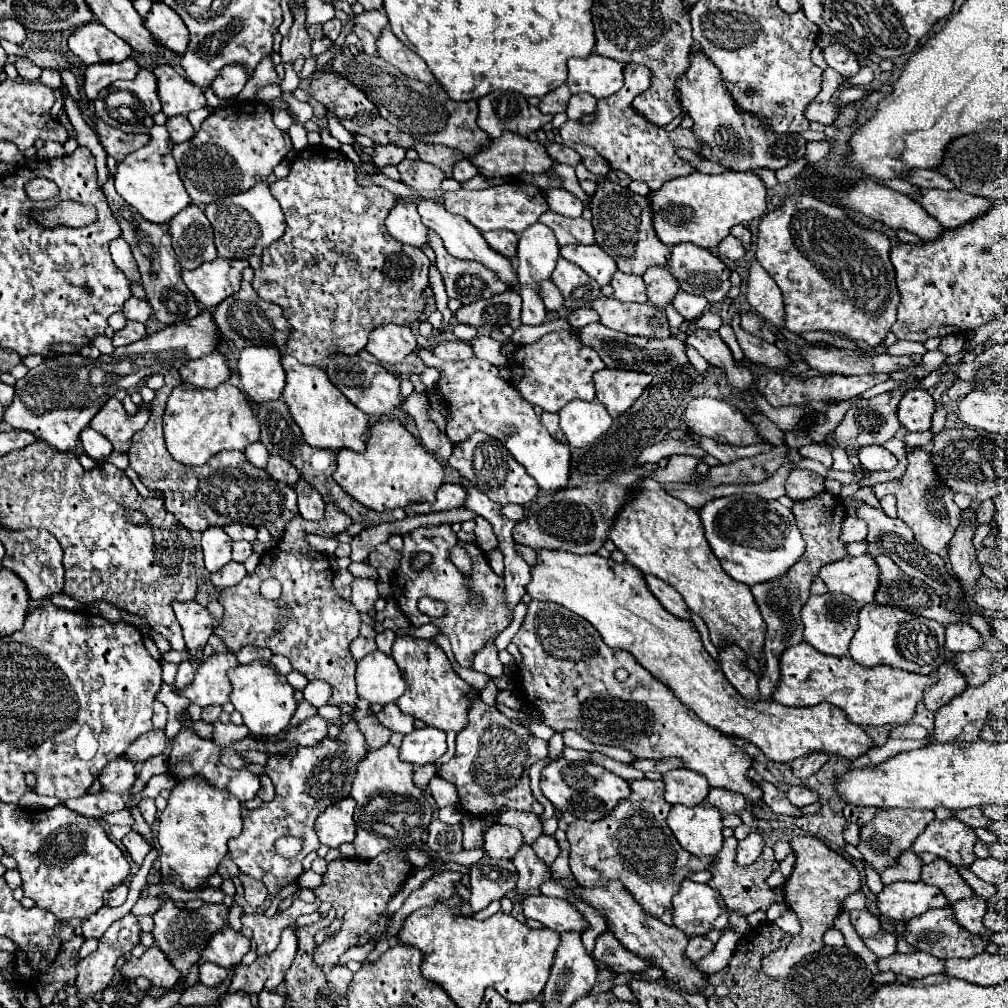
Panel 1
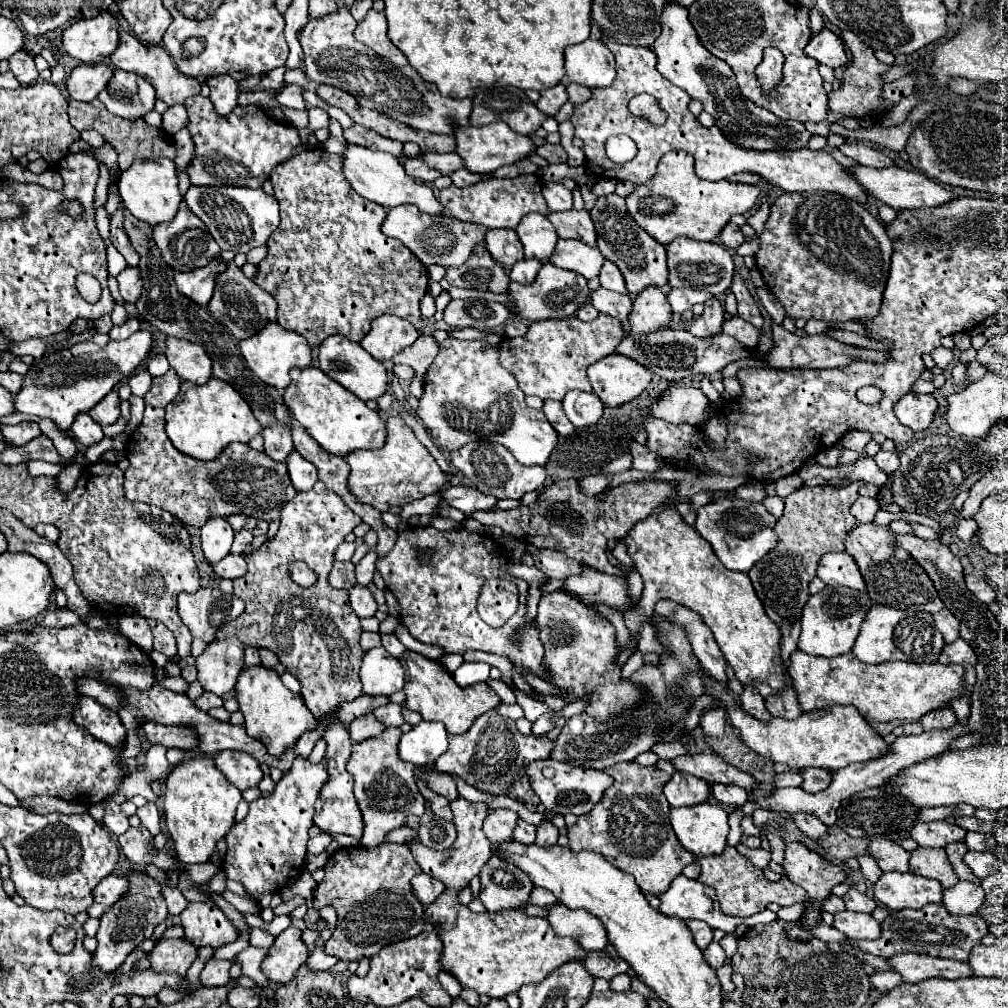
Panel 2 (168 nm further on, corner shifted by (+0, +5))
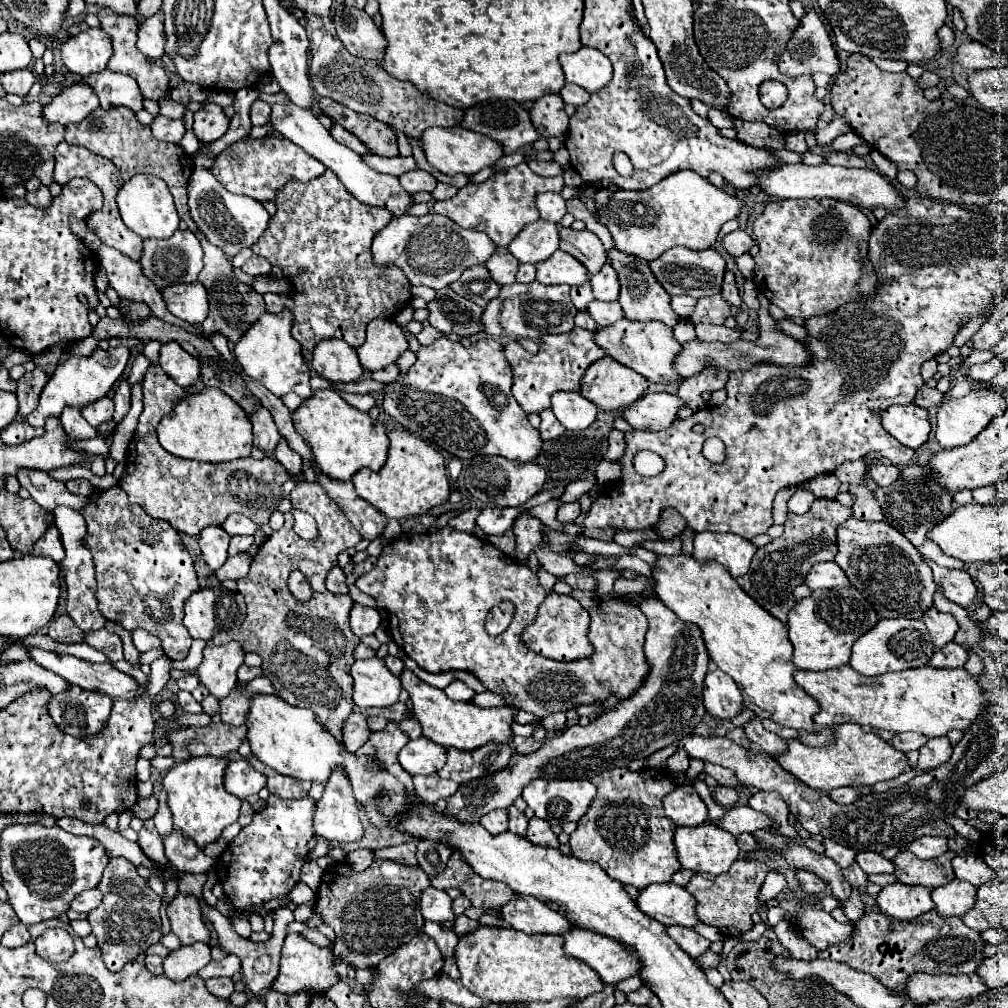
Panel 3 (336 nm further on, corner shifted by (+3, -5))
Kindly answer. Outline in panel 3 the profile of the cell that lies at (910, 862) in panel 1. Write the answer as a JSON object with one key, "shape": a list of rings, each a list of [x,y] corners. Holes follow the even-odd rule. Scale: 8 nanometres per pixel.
{"shape":[[[858,852],[856,862],[866,874],[894,874],[892,860],[884,858],[878,852]]]}

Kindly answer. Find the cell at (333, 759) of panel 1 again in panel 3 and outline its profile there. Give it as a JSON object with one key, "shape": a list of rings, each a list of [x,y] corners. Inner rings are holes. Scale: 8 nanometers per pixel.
{"shape":[[[276,794],[268,796],[266,808],[256,812],[252,822],[240,830],[216,866],[220,884],[226,898],[238,910],[250,910],[252,904],[260,906],[266,900],[288,894],[300,880],[300,868],[308,858],[308,840],[314,836],[312,828],[314,800],[284,800]]]}

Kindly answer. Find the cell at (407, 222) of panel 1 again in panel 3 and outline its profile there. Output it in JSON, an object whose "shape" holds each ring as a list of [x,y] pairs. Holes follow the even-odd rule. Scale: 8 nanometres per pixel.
{"shape":[[[428,212],[426,216],[398,216],[374,236],[372,244],[376,264],[382,266],[386,262],[392,262],[404,270],[410,284],[428,286],[434,290],[440,290],[458,280],[466,268],[484,264],[494,250],[496,244],[488,240],[488,234],[476,230],[462,230],[456,222],[436,212]]]}

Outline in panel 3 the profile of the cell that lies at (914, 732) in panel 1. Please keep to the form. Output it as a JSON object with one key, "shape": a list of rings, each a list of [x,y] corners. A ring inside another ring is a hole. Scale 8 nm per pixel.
{"shape":[[[902,732],[902,734],[896,734],[892,738],[892,746],[900,752],[910,752],[910,750],[918,750],[920,746],[924,746],[928,740],[928,736],[924,734],[916,734],[916,732]]]}

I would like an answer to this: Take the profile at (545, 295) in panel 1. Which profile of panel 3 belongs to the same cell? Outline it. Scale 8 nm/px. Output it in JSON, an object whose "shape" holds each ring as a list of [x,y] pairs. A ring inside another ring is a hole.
{"shape":[[[520,264],[520,270],[516,274],[516,282],[522,282],[522,284],[528,284],[532,282],[536,276],[536,266],[532,264]]]}

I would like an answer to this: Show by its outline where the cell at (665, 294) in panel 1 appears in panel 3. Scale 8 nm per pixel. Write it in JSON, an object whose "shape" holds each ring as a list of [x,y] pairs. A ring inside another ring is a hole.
{"shape":[[[624,318],[624,322],[616,322],[608,328],[602,328],[596,332],[596,342],[620,364],[632,368],[634,372],[642,374],[646,380],[650,382],[670,382],[676,384],[678,376],[672,368],[674,356],[676,352],[680,352],[680,344],[672,334],[672,328],[668,328],[666,324],[660,324],[658,320],[652,322],[630,322]]]}

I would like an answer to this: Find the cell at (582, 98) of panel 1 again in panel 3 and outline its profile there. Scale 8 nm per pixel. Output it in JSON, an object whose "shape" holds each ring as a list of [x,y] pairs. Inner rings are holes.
{"shape":[[[564,84],[564,88],[560,90],[560,96],[566,104],[572,104],[572,106],[584,106],[590,100],[590,94],[576,84]]]}

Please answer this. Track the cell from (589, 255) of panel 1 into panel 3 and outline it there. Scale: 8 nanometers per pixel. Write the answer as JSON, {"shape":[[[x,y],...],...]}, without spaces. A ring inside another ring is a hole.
{"shape":[[[556,250],[548,260],[536,264],[536,280],[542,284],[568,284],[580,286],[590,280],[588,270],[574,258],[562,250]]]}

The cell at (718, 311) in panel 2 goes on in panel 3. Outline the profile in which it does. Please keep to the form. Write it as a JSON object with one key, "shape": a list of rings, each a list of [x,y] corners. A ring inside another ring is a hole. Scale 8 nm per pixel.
{"shape":[[[704,296],[696,304],[696,312],[690,316],[692,324],[724,324],[730,316],[730,304],[720,296]]]}

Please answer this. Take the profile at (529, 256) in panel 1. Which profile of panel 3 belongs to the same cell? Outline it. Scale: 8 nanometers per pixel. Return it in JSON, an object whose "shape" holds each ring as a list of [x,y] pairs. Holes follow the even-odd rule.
{"shape":[[[536,220],[522,228],[522,232],[512,240],[508,250],[520,260],[538,264],[544,258],[550,258],[558,250],[558,226],[554,222]]]}

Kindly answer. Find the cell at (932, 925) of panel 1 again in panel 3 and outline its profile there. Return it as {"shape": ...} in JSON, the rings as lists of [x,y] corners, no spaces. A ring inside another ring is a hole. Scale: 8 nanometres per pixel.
{"shape":[[[936,910],[910,922],[892,920],[892,916],[884,916],[882,912],[868,912],[856,922],[850,942],[826,948],[818,956],[860,968],[860,972],[876,976],[884,986],[904,990],[904,982],[912,972],[972,974],[984,958],[982,946],[984,940],[978,930],[968,928],[962,918],[944,918]]]}

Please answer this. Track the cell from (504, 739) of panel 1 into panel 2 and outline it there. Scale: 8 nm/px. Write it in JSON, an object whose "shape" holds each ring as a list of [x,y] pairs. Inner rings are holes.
{"shape":[[[491,710],[479,716],[471,730],[467,730],[463,736],[449,736],[449,750],[439,760],[435,760],[435,768],[441,772],[457,774],[477,790],[491,794],[497,794],[497,790],[501,794],[503,790],[503,794],[517,796],[525,804],[539,804],[539,798],[529,786],[527,774],[519,774],[519,770],[525,770],[525,766],[533,760],[547,758],[553,744],[555,740],[549,740],[547,736],[523,736],[515,728],[513,720],[503,718]]]}

